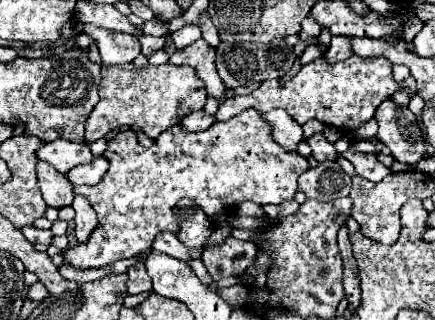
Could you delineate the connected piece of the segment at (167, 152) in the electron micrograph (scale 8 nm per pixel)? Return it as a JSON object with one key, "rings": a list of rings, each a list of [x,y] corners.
{"rings":[[[246,109],[232,119],[224,123],[214,123],[206,131],[200,133],[188,133],[180,129],[178,125],[166,129],[152,147],[142,147],[136,139],[134,131],[120,131],[114,139],[108,141],[108,149],[104,151],[106,159],[110,161],[108,171],[104,173],[102,181],[96,185],[80,185],[74,187],[74,193],[82,193],[88,197],[90,205],[98,213],[98,227],[92,231],[88,241],[74,245],[66,251],[62,251],[64,263],[78,267],[78,269],[98,269],[104,265],[110,265],[120,259],[130,259],[146,249],[152,247],[152,241],[156,233],[160,231],[179,231],[178,221],[174,217],[173,207],[184,197],[198,203],[208,217],[232,211],[242,201],[254,201],[258,205],[266,203],[282,203],[284,199],[292,199],[298,185],[300,173],[304,173],[310,165],[308,161],[298,155],[296,151],[286,151],[282,145],[278,145],[272,135],[268,133],[268,125],[264,125],[262,113],[256,109]]]}

